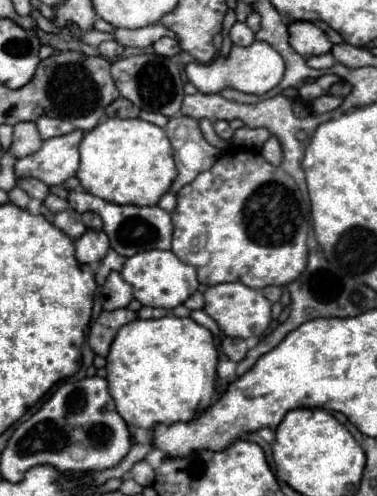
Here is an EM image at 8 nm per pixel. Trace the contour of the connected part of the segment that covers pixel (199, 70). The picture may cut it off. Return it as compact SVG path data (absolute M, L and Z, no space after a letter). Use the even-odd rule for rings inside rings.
M254 40L246 48L234 44L228 58L216 58L210 64L190 62L186 66L186 76L202 94L218 94L224 88L234 88L244 94L266 94L280 84L284 76L284 60L268 42Z

